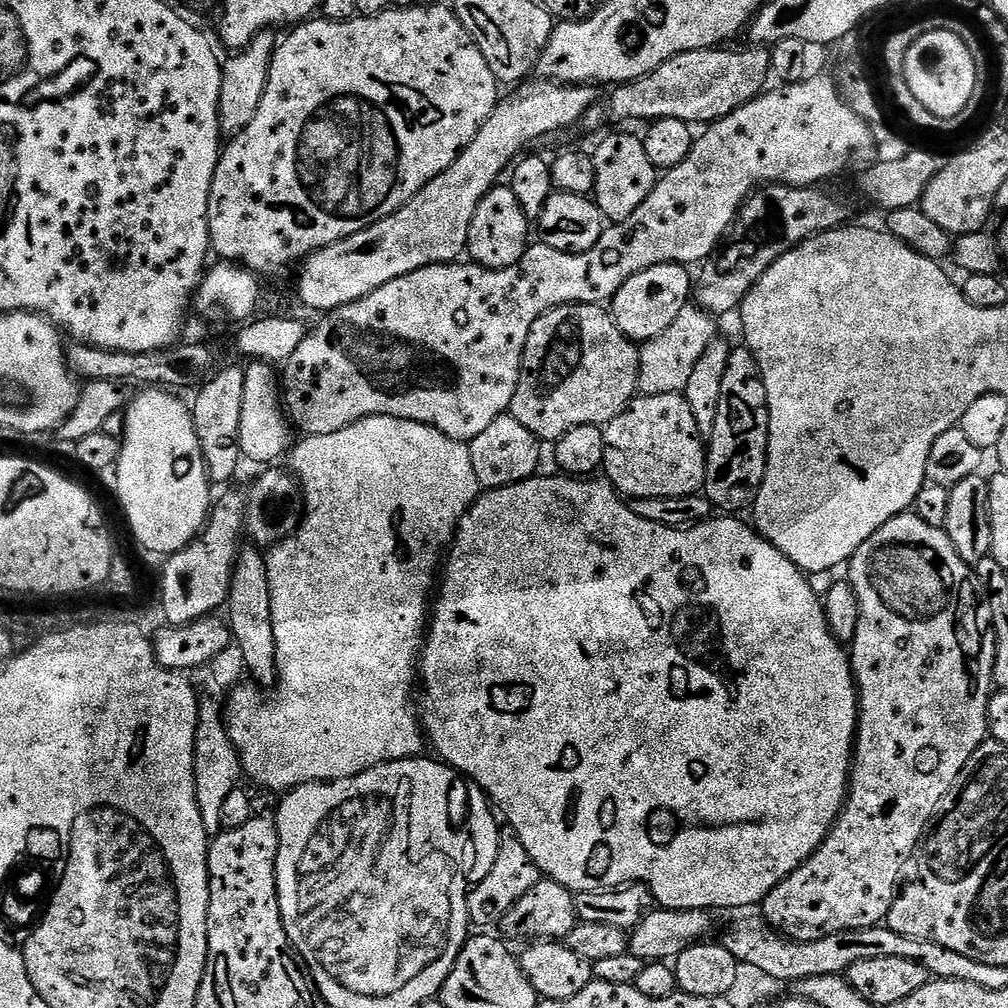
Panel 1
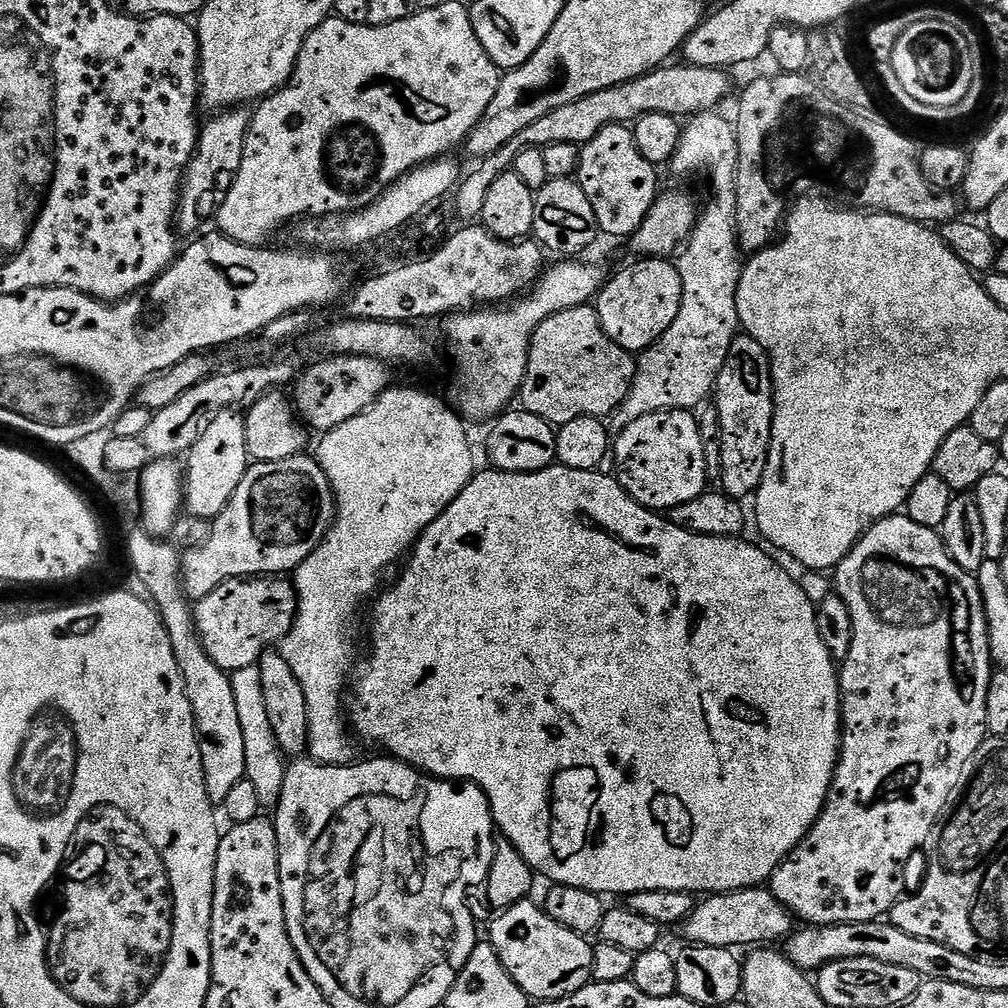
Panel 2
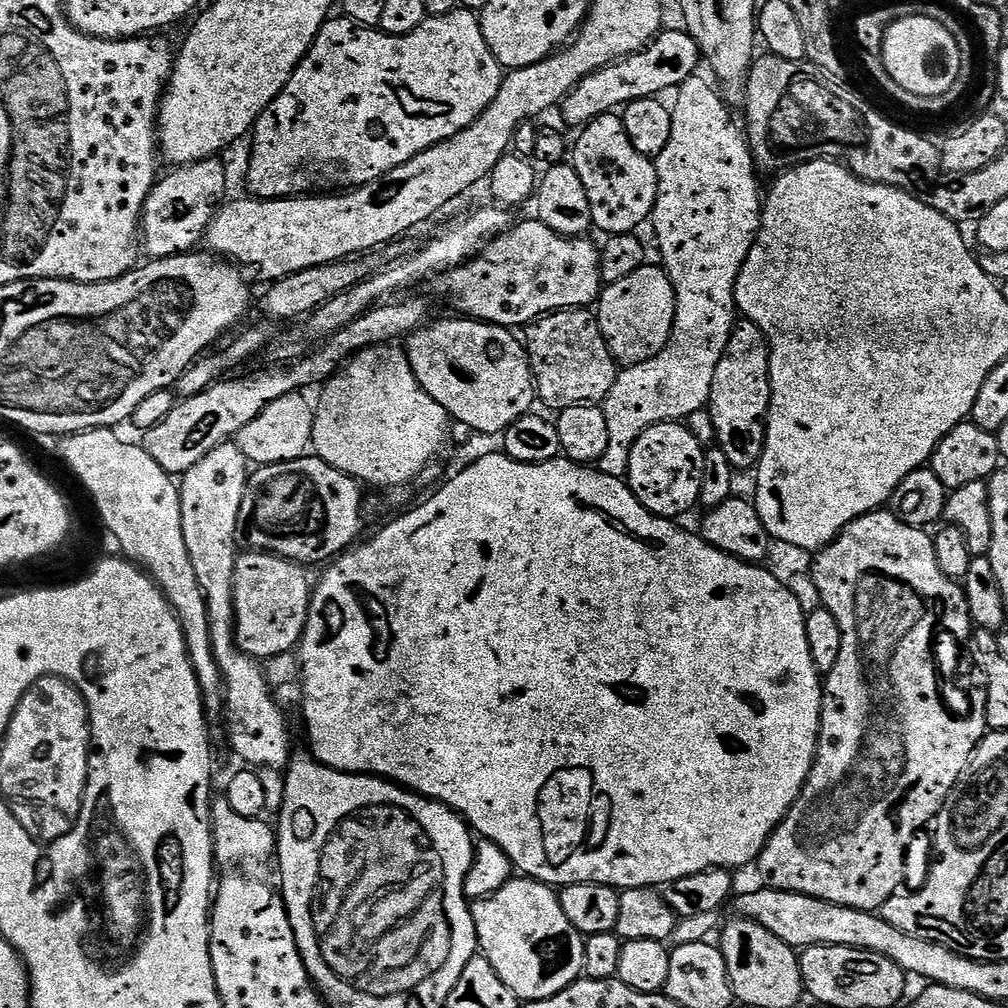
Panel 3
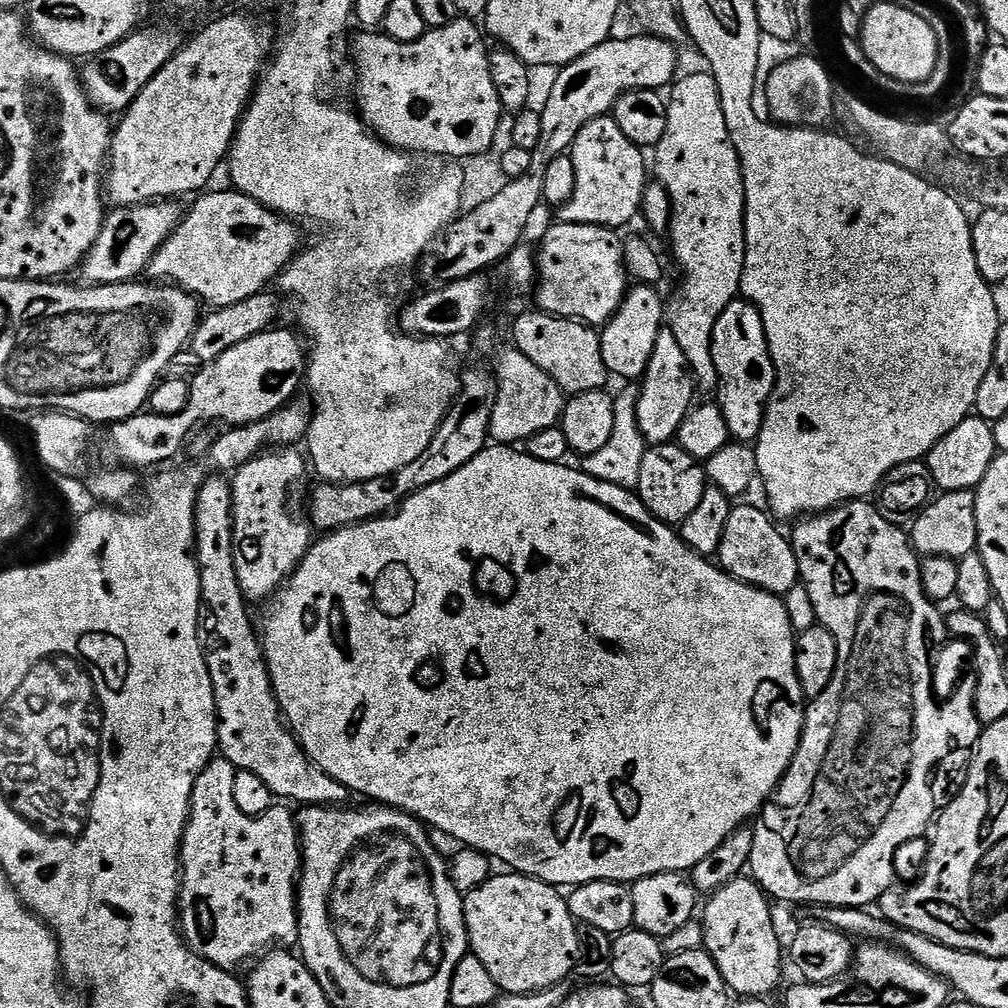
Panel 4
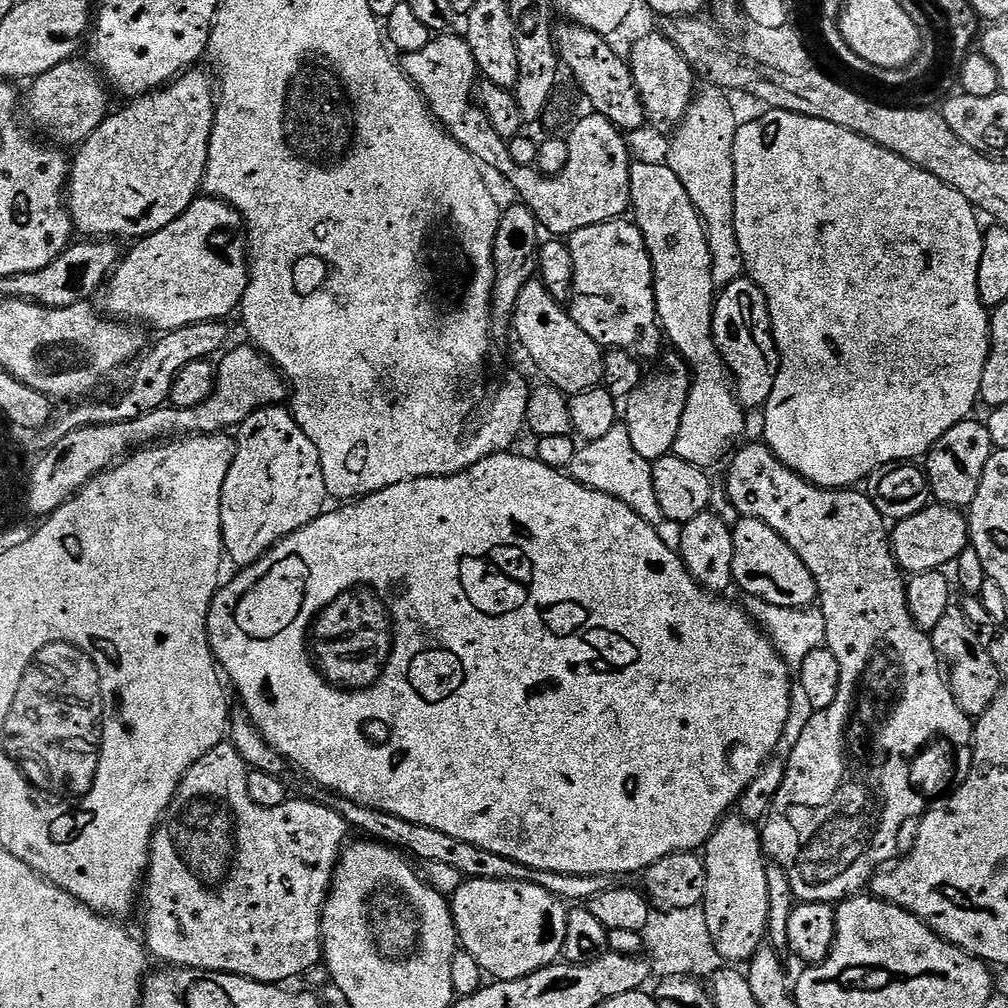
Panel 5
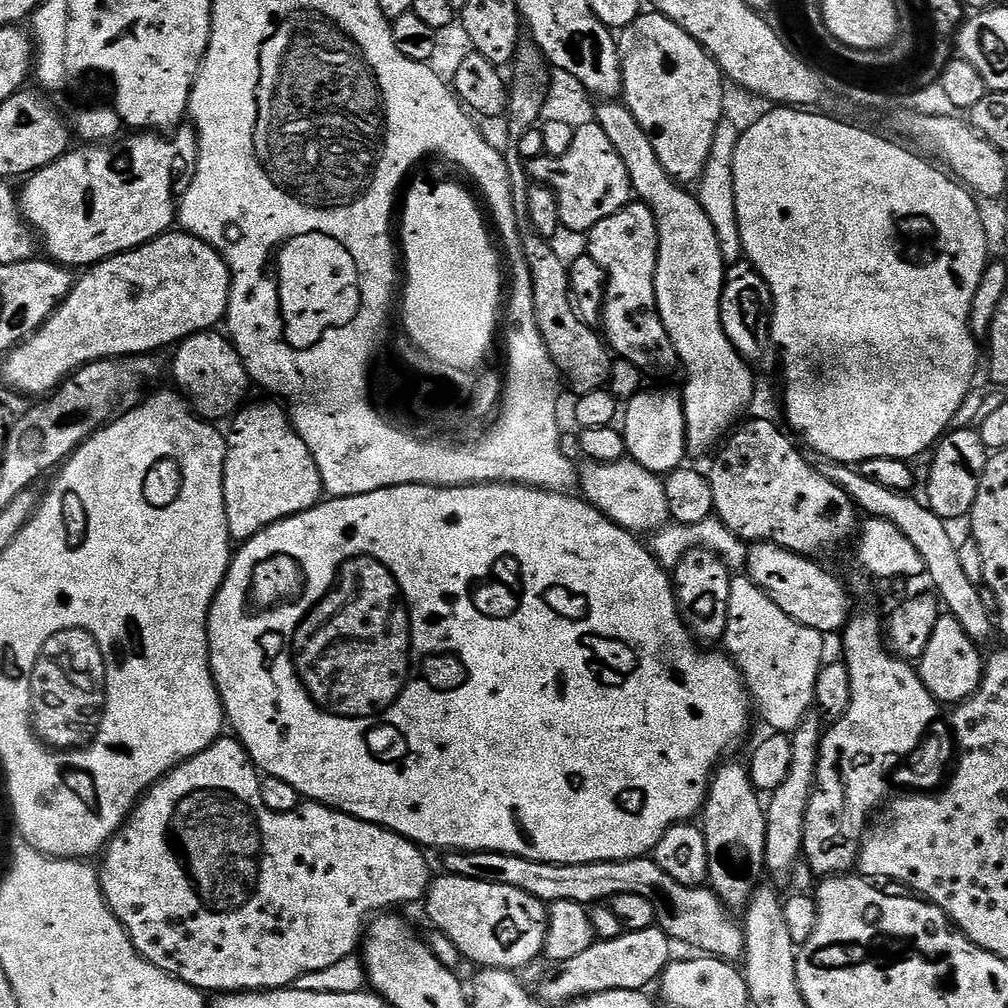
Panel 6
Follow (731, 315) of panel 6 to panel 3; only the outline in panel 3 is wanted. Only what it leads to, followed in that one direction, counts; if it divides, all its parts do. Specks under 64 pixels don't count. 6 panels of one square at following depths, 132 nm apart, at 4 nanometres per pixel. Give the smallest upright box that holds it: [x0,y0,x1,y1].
[708,319,772,470]

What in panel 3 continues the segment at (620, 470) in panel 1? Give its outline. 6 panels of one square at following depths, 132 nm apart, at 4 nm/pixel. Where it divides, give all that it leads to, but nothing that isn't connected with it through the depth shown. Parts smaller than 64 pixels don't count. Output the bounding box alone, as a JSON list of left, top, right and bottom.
[627,422,706,518]

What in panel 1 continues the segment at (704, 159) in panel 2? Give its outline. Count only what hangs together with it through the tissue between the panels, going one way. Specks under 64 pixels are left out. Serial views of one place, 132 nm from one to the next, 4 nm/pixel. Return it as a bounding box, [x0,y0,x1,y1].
[636,306,717,396]

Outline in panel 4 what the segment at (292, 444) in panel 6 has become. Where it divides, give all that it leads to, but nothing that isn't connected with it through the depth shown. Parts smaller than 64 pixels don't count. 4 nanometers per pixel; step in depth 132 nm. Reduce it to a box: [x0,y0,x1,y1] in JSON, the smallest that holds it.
[231,446,314,601]

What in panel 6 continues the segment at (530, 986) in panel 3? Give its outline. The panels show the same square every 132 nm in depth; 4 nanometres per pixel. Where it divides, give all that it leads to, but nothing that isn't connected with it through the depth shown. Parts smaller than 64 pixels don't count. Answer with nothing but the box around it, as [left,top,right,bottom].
[426,874,548,970]

